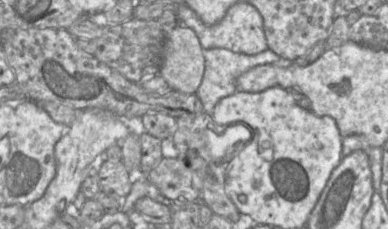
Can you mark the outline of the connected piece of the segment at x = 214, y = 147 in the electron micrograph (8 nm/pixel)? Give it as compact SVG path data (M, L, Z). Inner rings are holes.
M235 123L227 126L220 134L206 129L205 136L208 152L213 160L222 162L226 157L227 165L236 149L251 139L252 132L244 123Z

